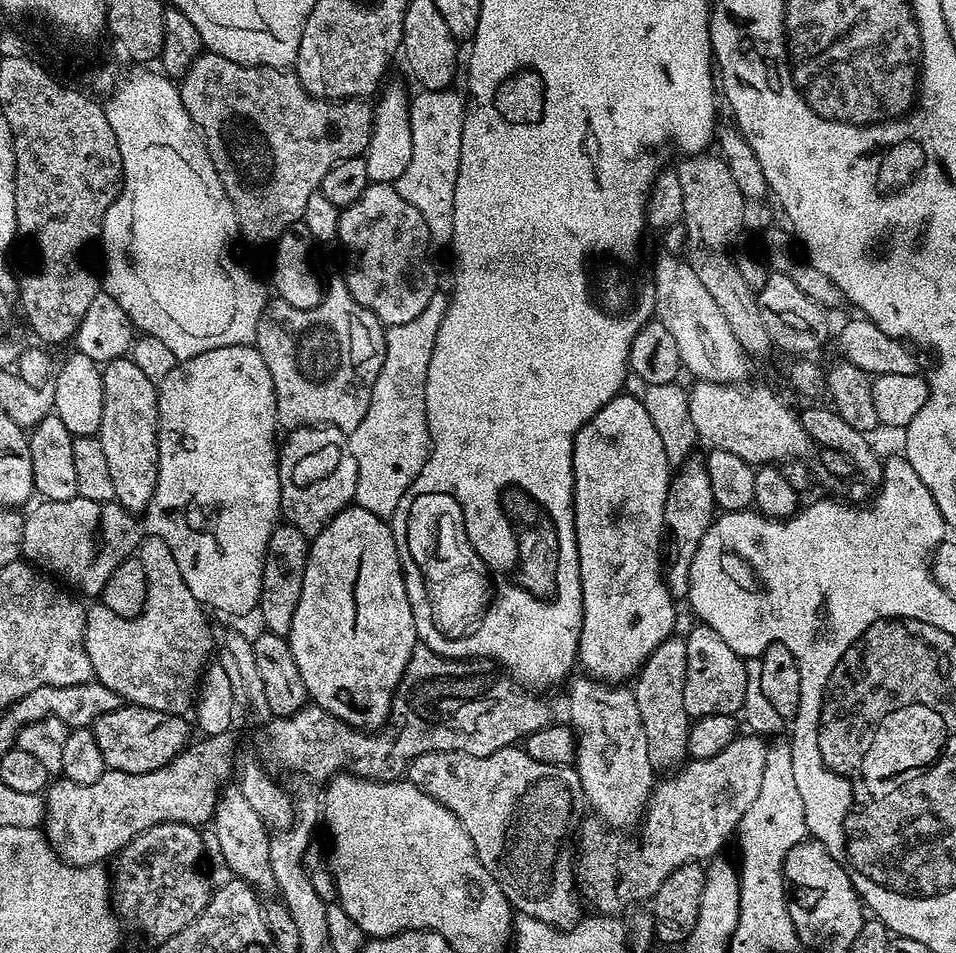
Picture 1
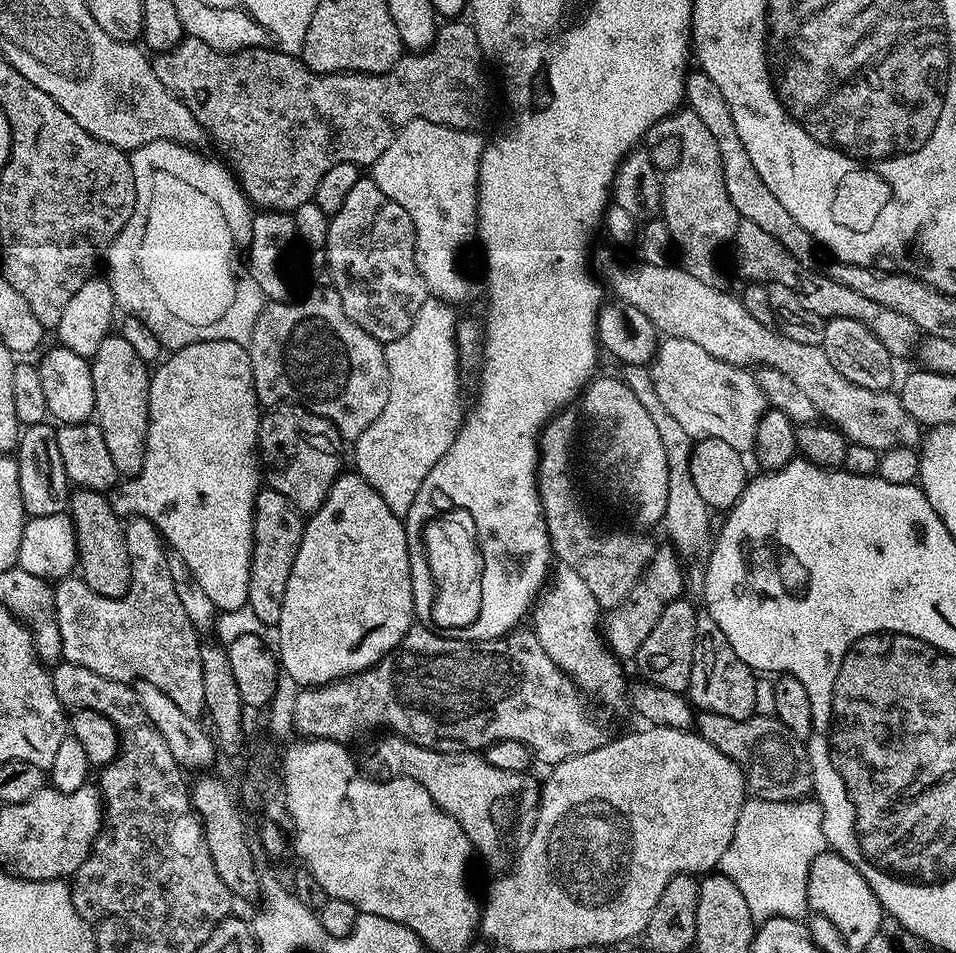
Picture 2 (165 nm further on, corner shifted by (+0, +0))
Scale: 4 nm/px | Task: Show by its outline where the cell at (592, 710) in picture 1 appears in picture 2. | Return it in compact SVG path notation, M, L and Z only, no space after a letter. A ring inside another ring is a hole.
M557 563L550 583L541 591L530 612L531 631L535 632L542 650L565 674L572 677L572 683L581 693L593 696L604 704L616 708L625 703L630 680L624 677L621 657L615 656L602 635L602 609L600 603L590 594L586 582L578 578L570 566Z

